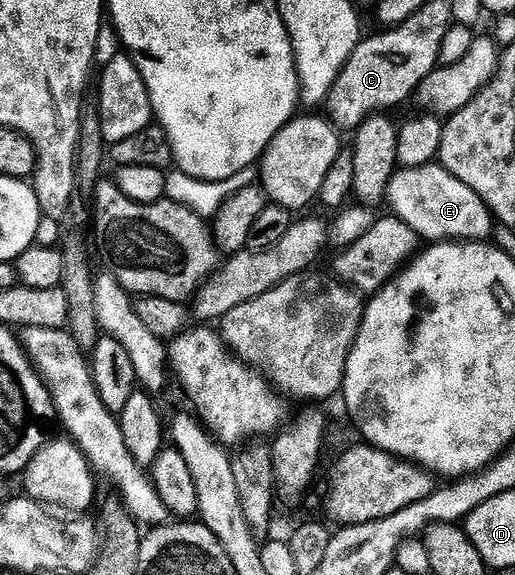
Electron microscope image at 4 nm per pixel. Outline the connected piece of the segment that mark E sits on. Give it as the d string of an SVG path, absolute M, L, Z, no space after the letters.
M439 164L419 166L413 170L404 170L392 175L386 195L387 205L392 205L391 213L401 218L407 226L414 228L414 232L421 239L432 244L439 244L449 240L459 240L464 244L480 244L491 239L494 234L494 215L478 195L469 186L459 180Z

